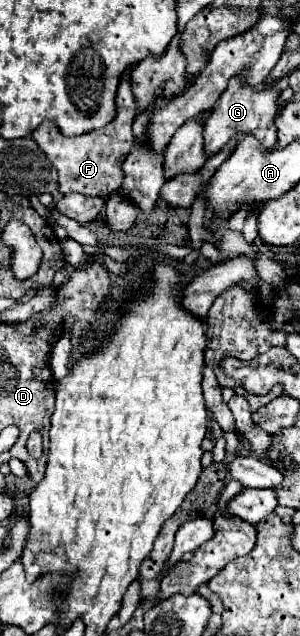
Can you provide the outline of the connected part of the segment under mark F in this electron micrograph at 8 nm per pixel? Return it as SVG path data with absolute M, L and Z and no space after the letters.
M130 71L120 81L118 93L116 93L116 119L108 123L104 129L84 133L80 137L64 137L54 121L42 121L42 125L32 133L32 139L38 143L38 147L46 153L48 161L58 169L58 189L62 195L68 193L82 193L82 195L108 195L114 193L122 185L122 163L124 157L128 157L128 149L134 145L132 137L132 121L136 117L136 105L134 95L130 91L128 81Z

